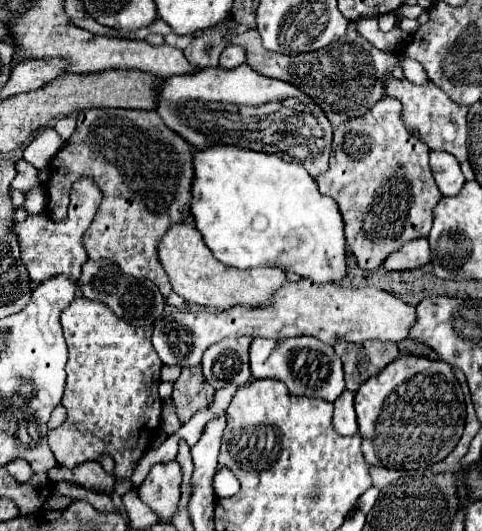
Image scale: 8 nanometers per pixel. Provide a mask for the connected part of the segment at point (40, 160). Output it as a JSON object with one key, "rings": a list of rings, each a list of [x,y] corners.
{"rings":[[[44,129],[36,135],[36,139],[24,149],[24,159],[32,163],[36,169],[48,167],[52,158],[60,151],[65,142],[54,131],[54,129]]]}

